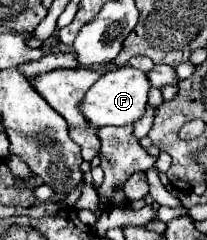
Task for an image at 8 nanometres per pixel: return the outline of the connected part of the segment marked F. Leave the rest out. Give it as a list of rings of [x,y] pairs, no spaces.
[[[130,65],[120,67],[116,71],[108,71],[104,73],[86,93],[84,101],[82,101],[82,113],[84,117],[96,125],[96,127],[106,127],[106,125],[132,125],[136,123],[144,111],[146,111],[146,103],[148,103],[148,93],[150,93],[150,85],[148,85],[148,75],[140,69],[134,69]]]

